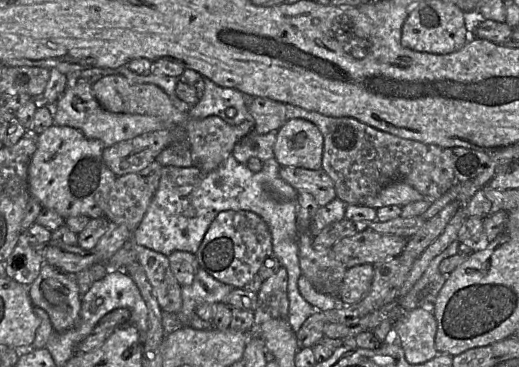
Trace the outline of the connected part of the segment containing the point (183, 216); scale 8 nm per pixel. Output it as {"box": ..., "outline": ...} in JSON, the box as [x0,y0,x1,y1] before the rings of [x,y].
{"box":[133,155,316,334],"outline":[[[230,155],[227,160],[216,170],[204,173],[196,166],[176,167],[165,166],[162,168],[158,188],[147,208],[147,211],[133,233],[133,239],[141,246],[169,256],[174,251],[187,251],[193,254],[197,250],[215,217],[222,211],[251,211],[259,215],[268,225],[272,235],[273,255],[279,260],[281,266],[285,267],[288,274],[288,298],[289,310],[287,319],[295,334],[300,330],[306,319],[316,309],[307,302],[298,289],[298,279],[302,272],[300,269],[297,224],[297,191],[279,175],[280,164],[275,157],[263,163],[259,172],[253,172],[245,164],[238,162]]]}

